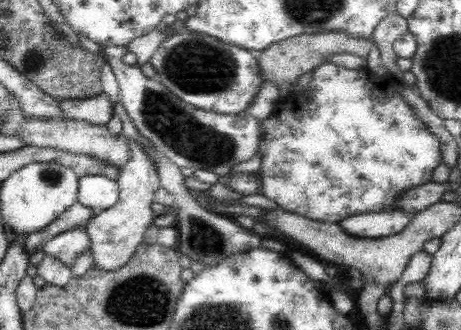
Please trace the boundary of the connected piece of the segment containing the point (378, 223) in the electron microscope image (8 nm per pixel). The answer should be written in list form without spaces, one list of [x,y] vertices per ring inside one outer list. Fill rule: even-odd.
[[[399,209],[391,212],[357,214],[341,220],[338,225],[351,236],[382,239],[401,232],[412,215]]]

